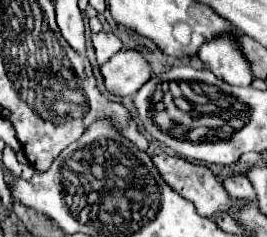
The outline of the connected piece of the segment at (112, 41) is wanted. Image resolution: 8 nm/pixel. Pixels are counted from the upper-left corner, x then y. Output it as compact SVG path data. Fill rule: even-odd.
M106 32L92 34L92 44L94 44L94 50L96 50L98 64L108 62L122 48L120 38L116 34L106 34Z

